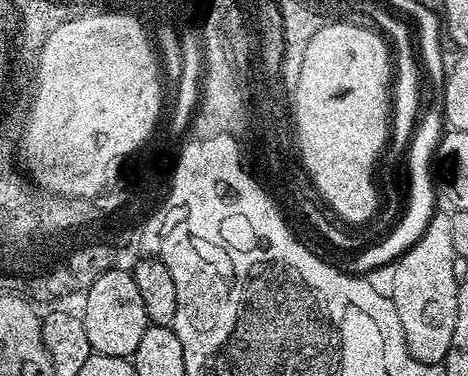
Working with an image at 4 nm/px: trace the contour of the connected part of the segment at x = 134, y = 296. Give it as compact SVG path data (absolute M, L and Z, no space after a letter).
M111 269L102 273L90 285L87 295L88 310L83 321L95 354L128 359L135 356L138 341L142 341L142 333L146 333L150 324L146 317L146 305L142 305L142 297L138 294L138 285L134 285L131 270L118 270Z

